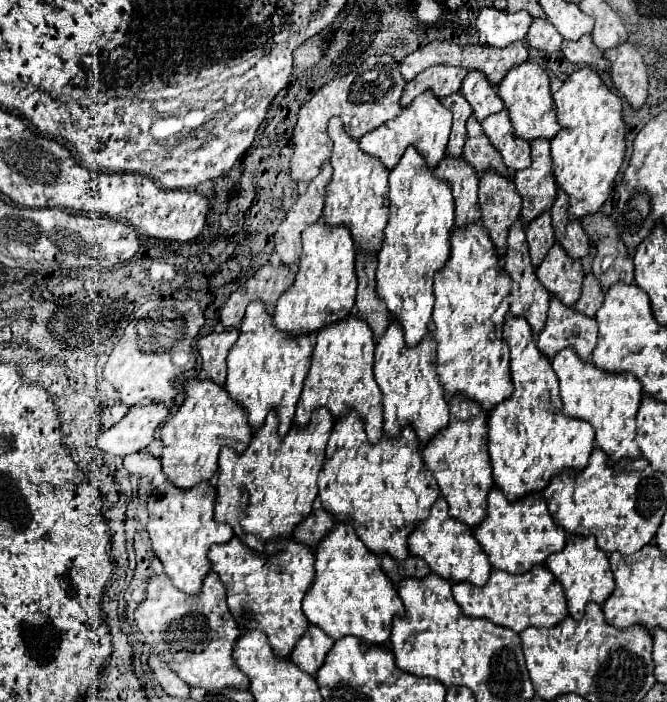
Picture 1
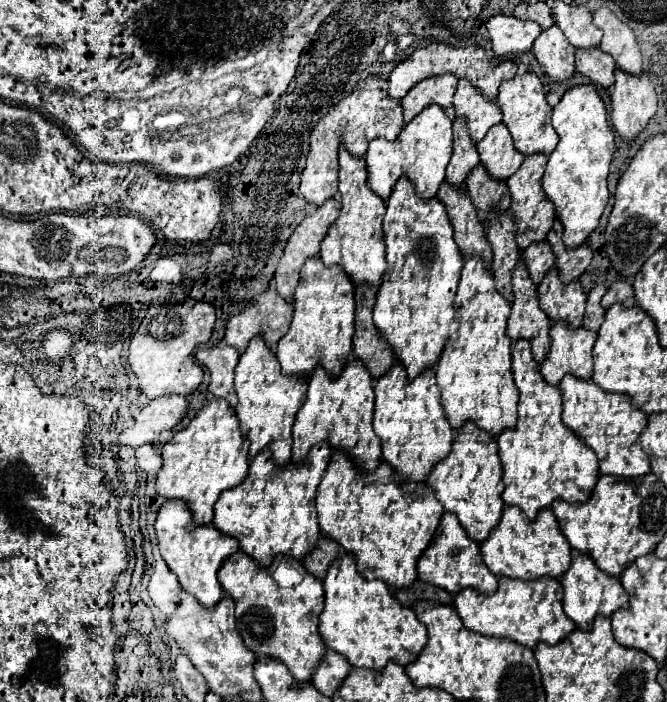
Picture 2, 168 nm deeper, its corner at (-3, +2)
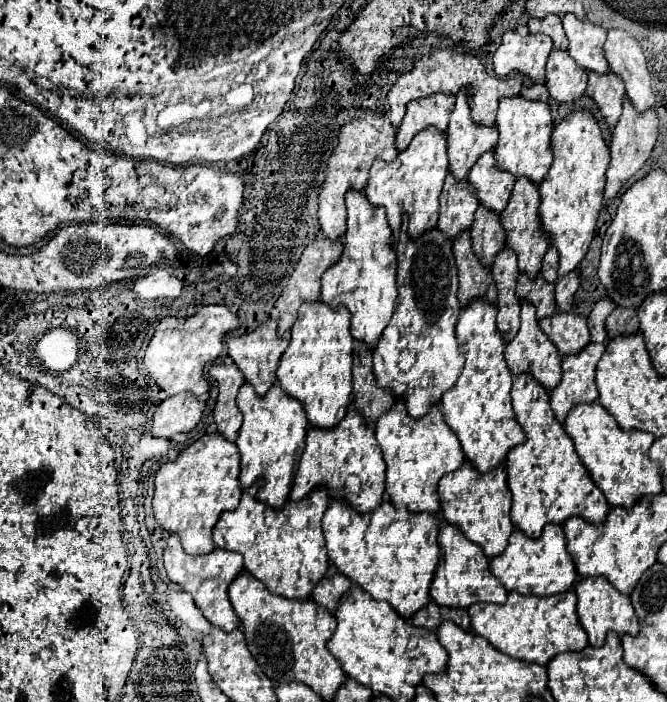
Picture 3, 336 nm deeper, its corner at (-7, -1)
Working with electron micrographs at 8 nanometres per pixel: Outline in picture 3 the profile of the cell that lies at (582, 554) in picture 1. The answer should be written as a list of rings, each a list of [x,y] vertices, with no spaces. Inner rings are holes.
[[[604,577],[580,579],[576,583],[576,595],[578,595],[578,617],[584,631],[588,633],[588,643],[592,647],[602,647],[608,631],[616,631],[618,635],[638,635],[640,625],[634,607],[630,603],[630,597],[620,595]]]

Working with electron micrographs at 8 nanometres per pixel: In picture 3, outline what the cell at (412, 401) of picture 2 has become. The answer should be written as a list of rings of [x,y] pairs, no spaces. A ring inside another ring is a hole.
[[[396,401],[390,411],[376,423],[376,441],[382,449],[382,457],[386,461],[386,495],[392,503],[392,507],[400,509],[406,507],[412,513],[440,513],[440,499],[438,499],[438,481],[442,475],[456,471],[464,463],[462,447],[456,439],[456,433],[446,425],[444,415],[440,411],[440,405],[432,407],[428,415],[422,419],[412,419],[406,413],[406,405],[402,401]]]

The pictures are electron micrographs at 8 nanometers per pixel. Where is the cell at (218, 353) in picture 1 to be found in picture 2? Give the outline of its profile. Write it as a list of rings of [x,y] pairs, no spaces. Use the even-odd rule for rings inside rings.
[[[216,344],[212,348],[200,346],[196,350],[196,360],[208,368],[210,372],[210,392],[214,396],[226,398],[230,406],[236,406],[236,392],[234,392],[234,366],[240,358],[240,350],[228,344]]]

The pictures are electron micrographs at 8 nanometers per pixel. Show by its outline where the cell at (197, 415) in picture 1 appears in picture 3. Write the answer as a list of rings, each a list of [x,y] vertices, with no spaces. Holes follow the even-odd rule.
[[[206,435],[188,445],[176,461],[164,463],[156,473],[154,485],[154,519],[158,525],[176,533],[188,555],[206,555],[216,549],[212,529],[224,511],[234,511],[240,503],[242,489],[238,485],[240,455],[238,447],[224,437]]]

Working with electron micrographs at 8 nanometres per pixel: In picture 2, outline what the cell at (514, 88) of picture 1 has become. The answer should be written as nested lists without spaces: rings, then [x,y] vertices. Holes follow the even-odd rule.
[[[522,72],[516,74],[510,80],[504,80],[500,84],[500,92],[496,96],[496,102],[502,108],[502,122],[508,126],[514,146],[516,150],[520,150],[522,154],[536,154],[536,152],[544,152],[550,154],[556,144],[558,144],[558,134],[552,128],[552,106],[546,100],[546,92],[544,92],[544,84],[540,82],[540,78],[534,72]]]

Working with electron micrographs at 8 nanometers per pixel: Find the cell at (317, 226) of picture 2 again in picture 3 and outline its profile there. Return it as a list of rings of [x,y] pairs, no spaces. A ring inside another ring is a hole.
[[[328,239],[318,241],[318,245],[312,245],[312,247],[308,247],[308,251],[302,253],[302,257],[300,257],[300,261],[298,261],[298,265],[296,265],[292,277],[290,277],[288,287],[284,289],[284,293],[282,293],[280,299],[276,301],[276,309],[278,309],[278,313],[280,313],[278,333],[280,333],[282,337],[286,337],[286,335],[290,333],[294,321],[298,319],[298,309],[300,309],[300,305],[302,305],[302,303],[316,301],[316,299],[320,297],[320,279],[322,279],[322,273],[324,273],[328,267],[332,267],[334,263],[338,263],[340,255],[342,255],[342,243],[340,243],[340,241],[332,243],[332,241],[328,241]]]

